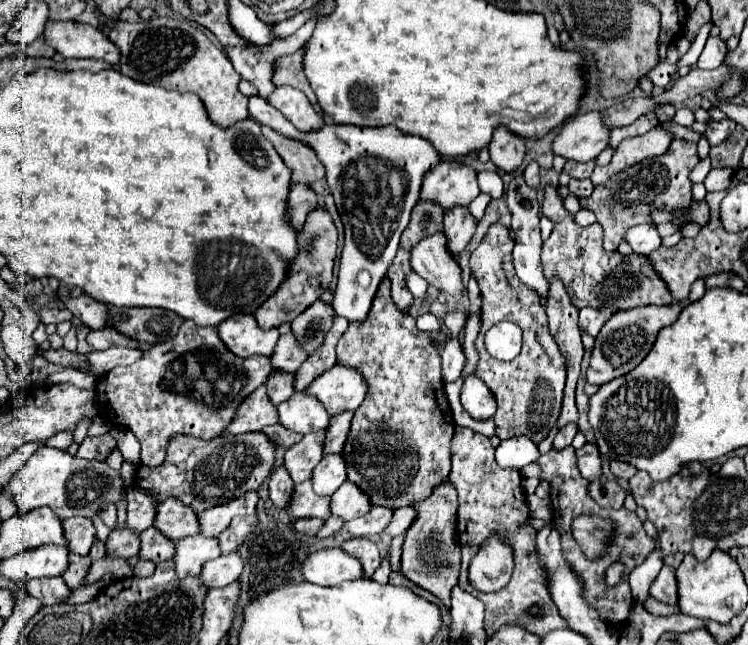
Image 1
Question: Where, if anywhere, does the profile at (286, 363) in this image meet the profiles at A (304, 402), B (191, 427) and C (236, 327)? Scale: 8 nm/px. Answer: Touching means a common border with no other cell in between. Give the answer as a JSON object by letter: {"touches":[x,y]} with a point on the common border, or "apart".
{"A":"apart","B":{"touches":[270,364]},"C":{"touches":[275,345]}}

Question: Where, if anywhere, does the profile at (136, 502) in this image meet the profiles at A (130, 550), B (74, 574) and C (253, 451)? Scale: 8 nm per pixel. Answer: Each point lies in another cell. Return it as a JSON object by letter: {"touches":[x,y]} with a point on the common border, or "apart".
{"A":{"touches":[131,531]},"B":"apart","C":{"touches":[145,493]}}

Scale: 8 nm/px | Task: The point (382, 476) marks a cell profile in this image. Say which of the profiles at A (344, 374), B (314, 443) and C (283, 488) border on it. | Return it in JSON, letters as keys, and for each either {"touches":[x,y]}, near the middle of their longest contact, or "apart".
{"A":{"touches":[363,379]},"B":"apart","C":"apart"}

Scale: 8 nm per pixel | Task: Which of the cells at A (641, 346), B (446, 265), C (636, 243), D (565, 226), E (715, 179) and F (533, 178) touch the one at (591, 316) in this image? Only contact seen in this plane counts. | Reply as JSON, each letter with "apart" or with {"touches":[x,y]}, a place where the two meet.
{"A":{"touches":[604,323]},"B":"apart","C":"apart","D":{"touches":[599,306]},"E":"apart","F":"apart"}

